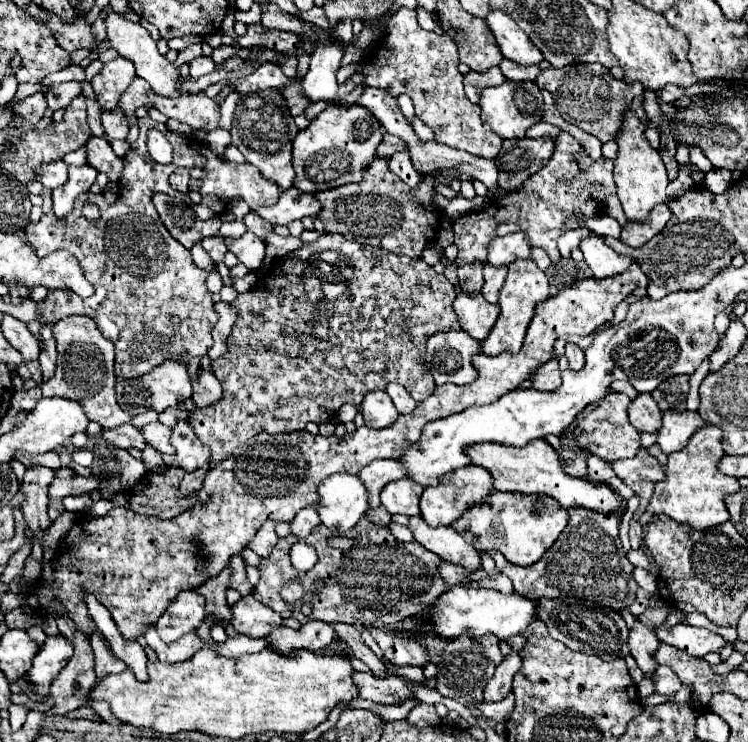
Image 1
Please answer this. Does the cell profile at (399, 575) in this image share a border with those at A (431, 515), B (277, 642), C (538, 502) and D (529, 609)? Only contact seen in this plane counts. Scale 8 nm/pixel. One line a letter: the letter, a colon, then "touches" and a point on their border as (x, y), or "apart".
A: apart
B: touches (322, 621)
C: apart
D: touches (440, 595)

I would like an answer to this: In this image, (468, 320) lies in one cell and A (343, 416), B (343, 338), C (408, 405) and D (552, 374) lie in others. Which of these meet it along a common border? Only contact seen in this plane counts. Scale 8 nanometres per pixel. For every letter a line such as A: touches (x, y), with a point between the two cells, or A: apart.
A: apart
B: touches (455, 312)
C: apart
D: apart

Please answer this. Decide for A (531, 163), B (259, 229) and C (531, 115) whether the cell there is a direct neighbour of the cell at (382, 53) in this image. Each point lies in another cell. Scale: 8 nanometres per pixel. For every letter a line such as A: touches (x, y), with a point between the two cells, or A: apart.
A: touches (499, 150)
B: apart
C: touches (488, 124)

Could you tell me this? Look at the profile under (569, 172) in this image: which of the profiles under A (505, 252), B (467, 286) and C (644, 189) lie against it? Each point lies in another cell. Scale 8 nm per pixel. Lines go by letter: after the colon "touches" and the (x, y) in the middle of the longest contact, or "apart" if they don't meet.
A: touches (486, 248)
B: touches (472, 264)
C: touches (613, 178)

